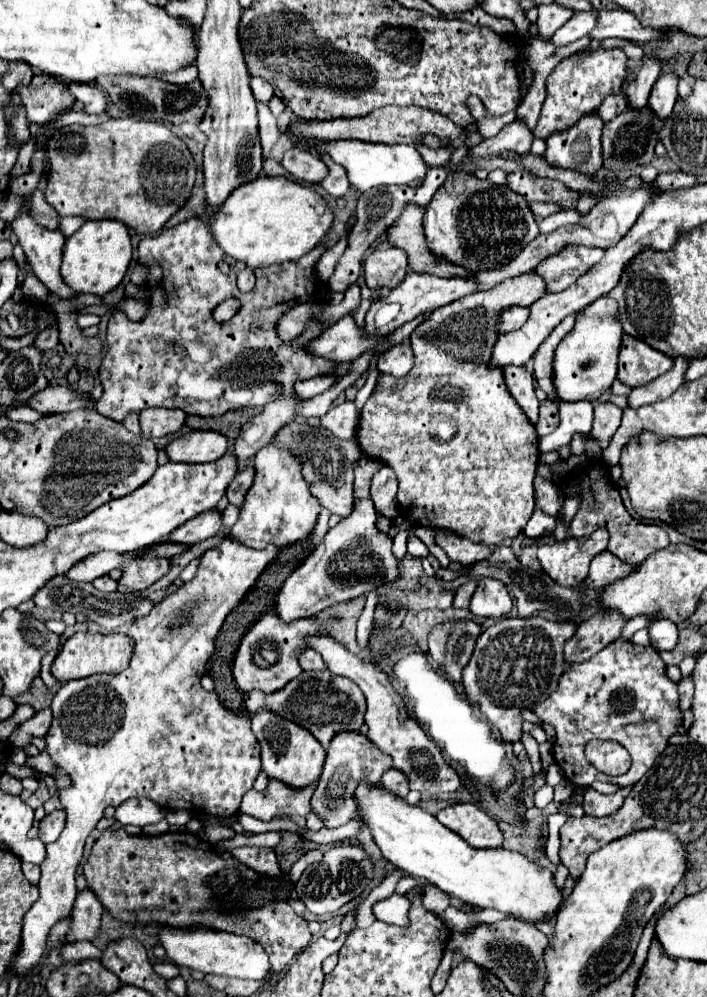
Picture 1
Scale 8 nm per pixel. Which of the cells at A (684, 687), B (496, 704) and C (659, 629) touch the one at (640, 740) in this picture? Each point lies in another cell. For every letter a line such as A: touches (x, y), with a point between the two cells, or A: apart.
A: touches (678, 698)
B: touches (553, 690)
C: touches (655, 648)

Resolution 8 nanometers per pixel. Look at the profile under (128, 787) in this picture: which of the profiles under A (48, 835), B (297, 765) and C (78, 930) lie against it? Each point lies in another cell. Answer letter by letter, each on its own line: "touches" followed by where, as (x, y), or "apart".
A: touches (61, 830)
B: touches (257, 741)
C: touches (73, 904)

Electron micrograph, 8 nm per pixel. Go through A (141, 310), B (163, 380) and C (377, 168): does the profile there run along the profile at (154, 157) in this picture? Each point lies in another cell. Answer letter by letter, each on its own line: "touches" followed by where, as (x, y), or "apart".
A: apart
B: touches (151, 234)
C: apart

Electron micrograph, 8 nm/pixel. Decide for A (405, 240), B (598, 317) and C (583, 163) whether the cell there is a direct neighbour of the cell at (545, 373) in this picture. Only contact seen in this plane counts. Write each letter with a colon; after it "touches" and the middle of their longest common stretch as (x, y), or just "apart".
A: apart
B: touches (554, 355)
C: apart

